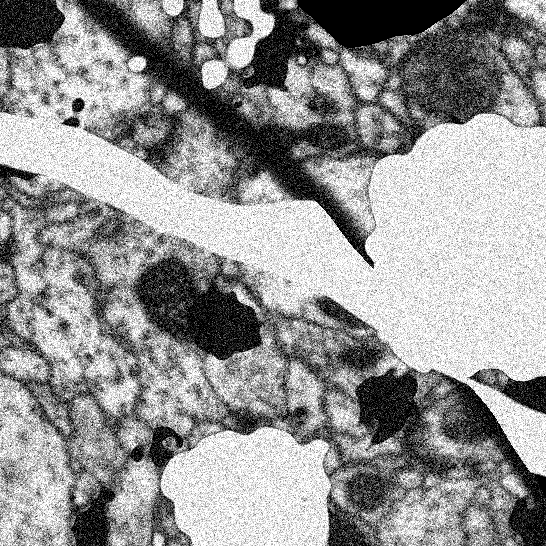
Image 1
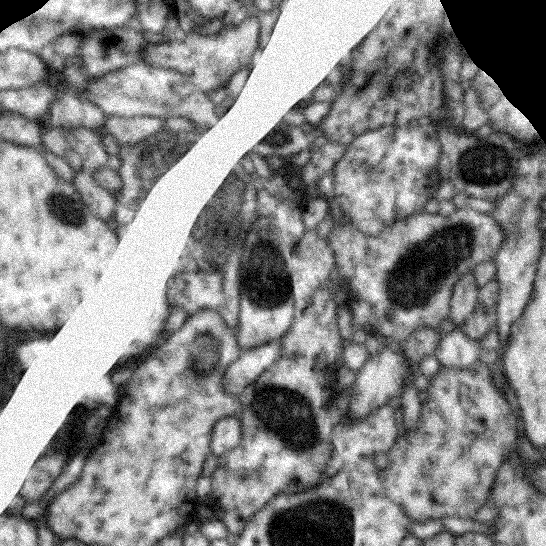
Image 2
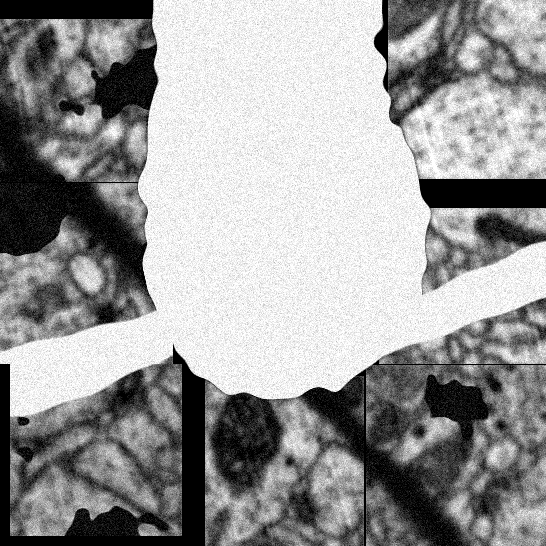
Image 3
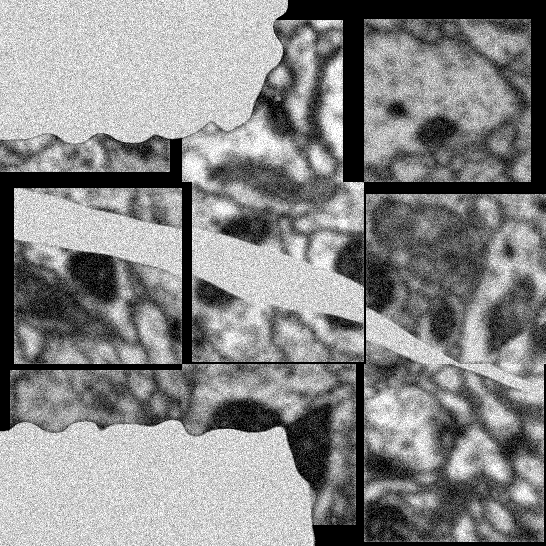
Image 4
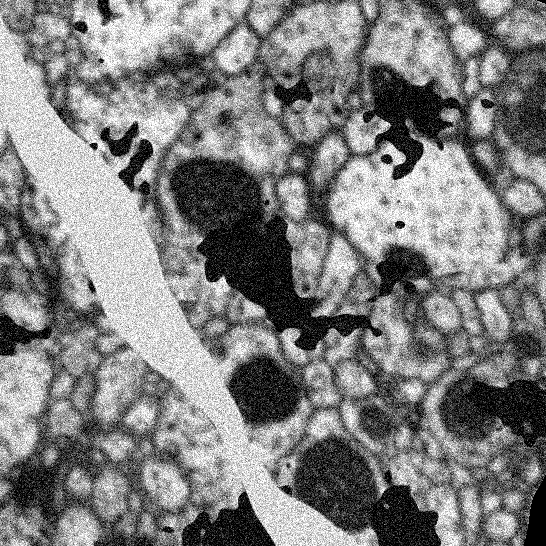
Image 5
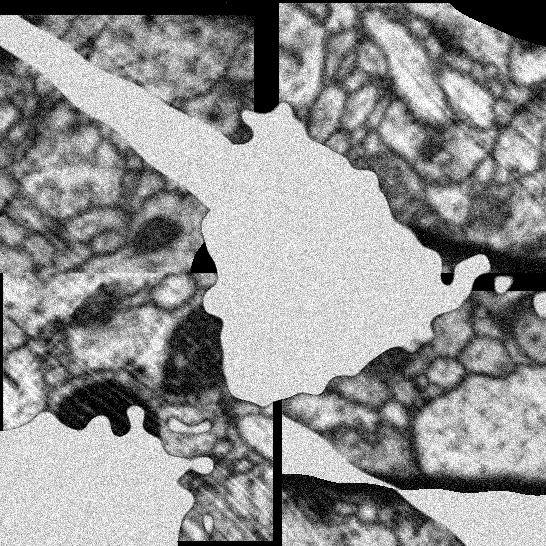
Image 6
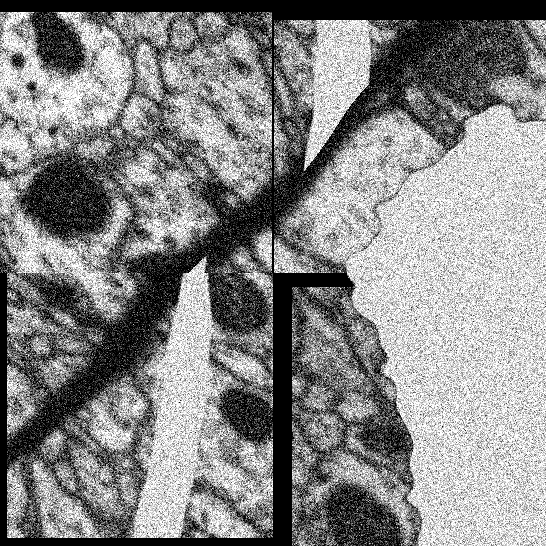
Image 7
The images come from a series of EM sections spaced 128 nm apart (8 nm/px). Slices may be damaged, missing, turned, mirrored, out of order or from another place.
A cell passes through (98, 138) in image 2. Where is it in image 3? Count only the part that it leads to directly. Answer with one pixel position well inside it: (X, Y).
(512, 331)

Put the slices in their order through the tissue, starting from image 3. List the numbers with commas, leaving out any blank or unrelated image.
3, 4, 2, 6, 7, 5, 1

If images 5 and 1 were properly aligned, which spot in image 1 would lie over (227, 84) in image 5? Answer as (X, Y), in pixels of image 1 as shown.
(178, 132)

